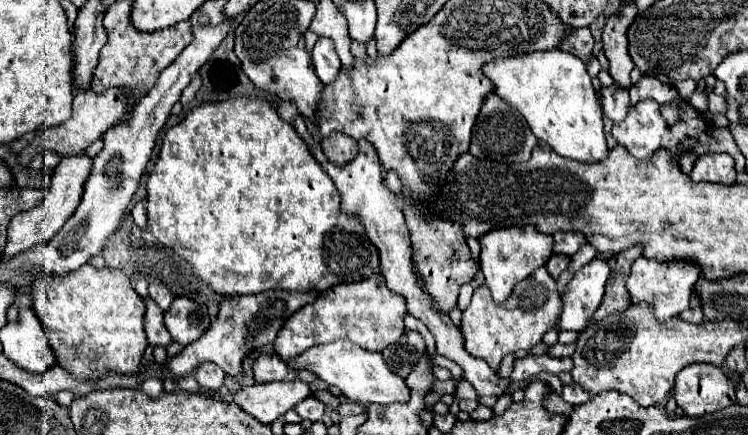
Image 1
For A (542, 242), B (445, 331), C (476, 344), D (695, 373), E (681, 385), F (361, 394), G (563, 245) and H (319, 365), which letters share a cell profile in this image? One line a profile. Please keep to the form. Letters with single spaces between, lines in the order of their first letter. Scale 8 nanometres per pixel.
A
B
C
D E
F H
G

